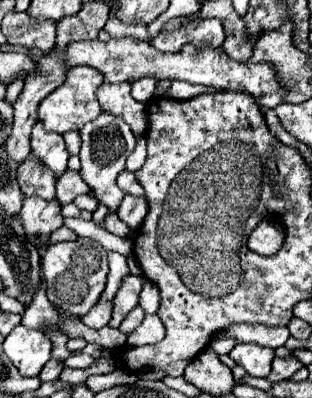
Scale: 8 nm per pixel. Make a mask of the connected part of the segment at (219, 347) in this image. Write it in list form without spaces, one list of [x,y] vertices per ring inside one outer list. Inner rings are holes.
[[[224,338],[212,342],[211,347],[218,355],[227,355],[236,344],[232,338]]]

